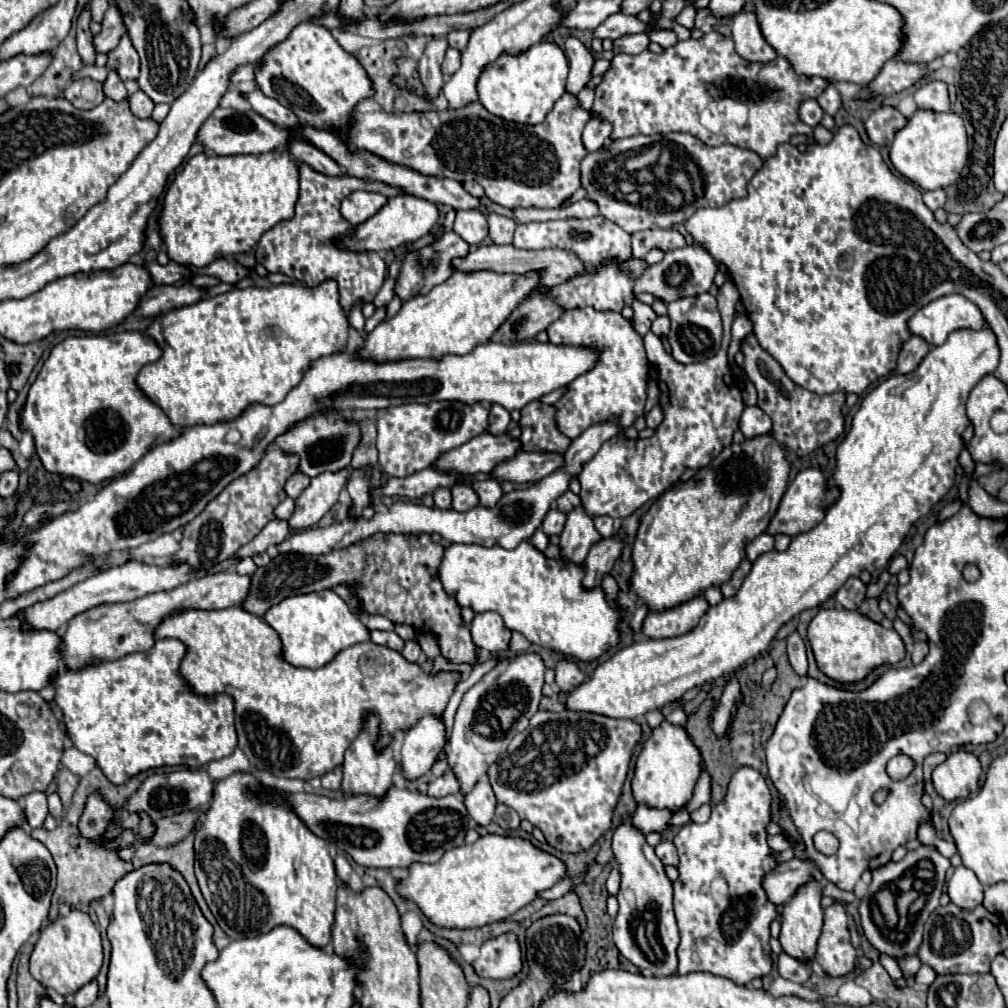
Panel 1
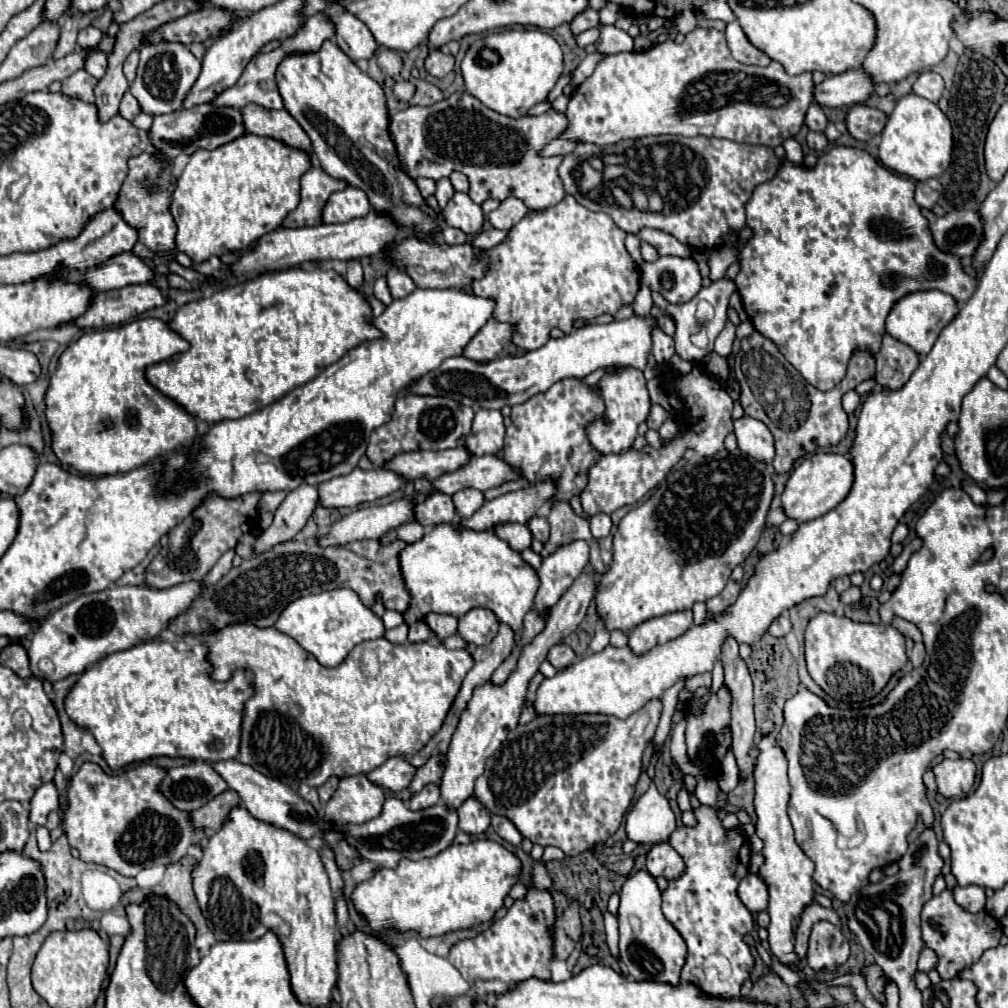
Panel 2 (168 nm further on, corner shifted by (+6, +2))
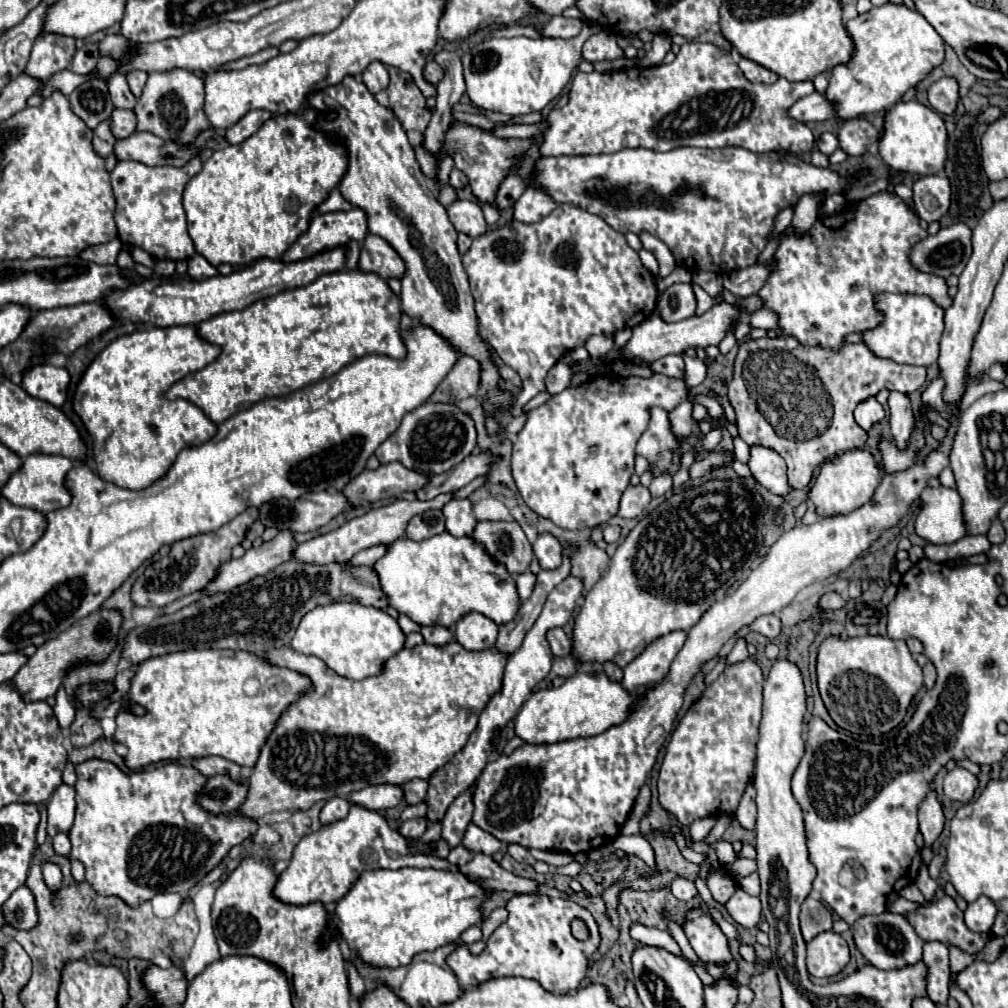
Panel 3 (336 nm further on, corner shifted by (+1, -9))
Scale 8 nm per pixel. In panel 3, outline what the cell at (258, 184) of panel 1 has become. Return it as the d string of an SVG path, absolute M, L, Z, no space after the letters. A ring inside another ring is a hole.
M314 110L274 116L242 144L230 144L228 148L214 152L202 164L202 170L186 184L182 202L188 216L188 234L196 252L212 266L218 268L224 262L232 266L248 266L258 258L280 258L288 246L308 230L314 208L334 186L338 186L348 166L344 148L314 130L314 120Z

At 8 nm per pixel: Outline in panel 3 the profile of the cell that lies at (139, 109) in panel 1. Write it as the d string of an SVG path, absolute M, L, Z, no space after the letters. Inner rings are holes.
M132 110L112 112L112 134L116 138L128 138L136 130L136 114Z

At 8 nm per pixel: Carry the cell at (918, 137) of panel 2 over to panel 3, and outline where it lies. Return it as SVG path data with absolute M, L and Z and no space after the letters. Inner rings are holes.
M910 100L910 102L898 102L894 108L886 112L884 118L884 138L880 140L880 156L882 160L896 172L916 174L916 176L928 176L928 174L940 174L946 166L946 126L938 112L932 108Z

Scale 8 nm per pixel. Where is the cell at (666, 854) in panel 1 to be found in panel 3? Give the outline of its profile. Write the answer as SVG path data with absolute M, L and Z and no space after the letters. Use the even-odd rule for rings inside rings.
M678 876L678 878L672 880L672 884L670 884L670 892L672 892L676 898L686 900L686 902L692 900L692 898L698 894L694 882L688 880L688 878L684 878L684 876Z

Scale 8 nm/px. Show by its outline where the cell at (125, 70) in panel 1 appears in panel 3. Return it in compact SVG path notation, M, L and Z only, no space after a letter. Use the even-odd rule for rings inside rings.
M132 70L132 72L128 72L128 74L126 74L126 78L128 78L128 86L130 86L132 94L134 94L136 98L140 98L142 88L144 88L146 78L148 78L148 72L142 72L142 70Z

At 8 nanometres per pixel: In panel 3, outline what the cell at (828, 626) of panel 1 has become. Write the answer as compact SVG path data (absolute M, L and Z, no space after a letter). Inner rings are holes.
M826 636L818 646L818 688L820 696L832 716L832 720L856 734L878 736L896 728L910 700L922 686L922 668L912 658L904 640L892 640L888 636L862 636L862 638L838 638Z

